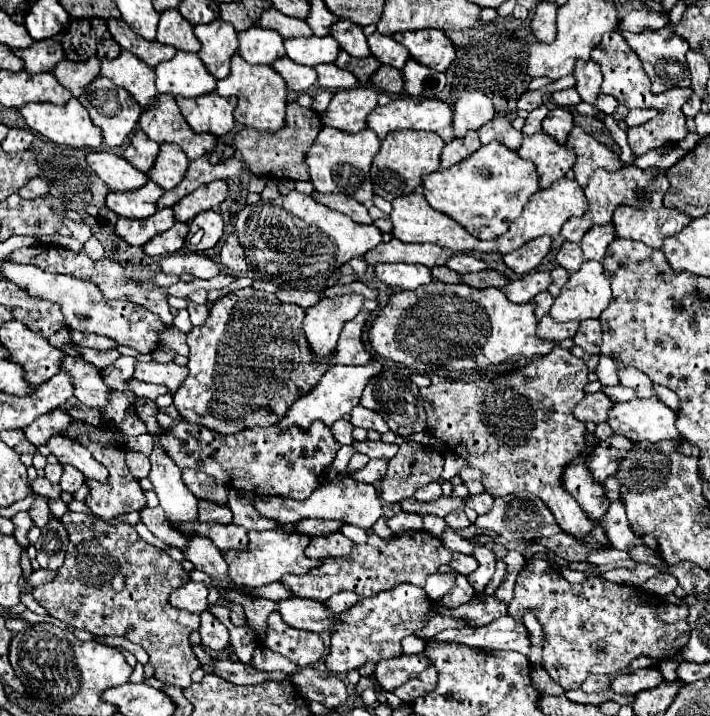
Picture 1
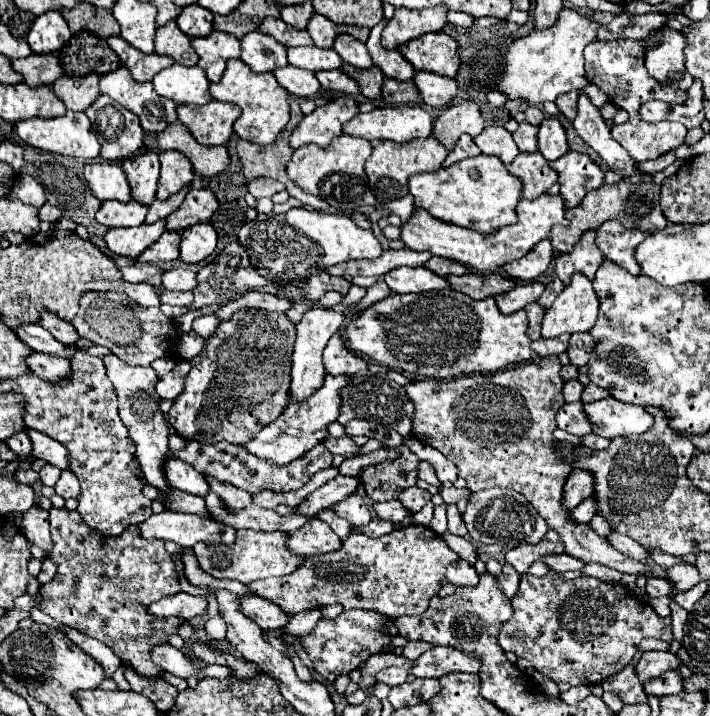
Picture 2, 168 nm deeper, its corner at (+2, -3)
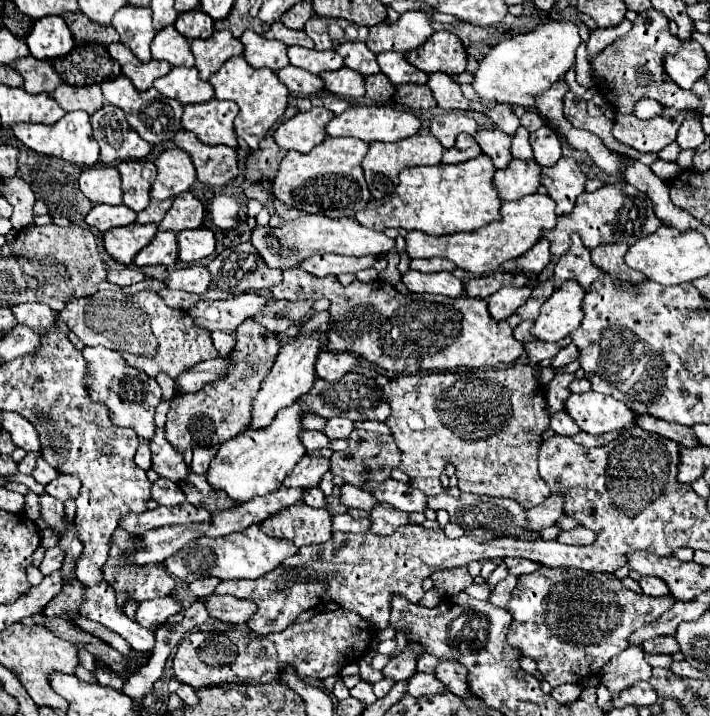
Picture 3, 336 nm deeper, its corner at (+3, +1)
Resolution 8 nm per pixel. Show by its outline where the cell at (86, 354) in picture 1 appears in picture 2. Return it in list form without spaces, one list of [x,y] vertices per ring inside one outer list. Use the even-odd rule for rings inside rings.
[[[29,324],[23,326],[19,330],[15,330],[15,334],[31,348],[35,348],[35,352],[45,352],[45,354],[57,354],[63,358],[71,358],[75,352],[79,352],[81,348],[77,346],[65,346],[61,342],[57,342],[45,328]]]

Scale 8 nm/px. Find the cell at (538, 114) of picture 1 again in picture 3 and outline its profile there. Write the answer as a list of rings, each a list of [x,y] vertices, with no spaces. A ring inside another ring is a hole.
[[[520,126],[516,136],[512,138],[512,156],[514,158],[520,158],[520,160],[530,160],[532,158],[532,148],[530,148],[528,136],[530,136],[530,132]]]

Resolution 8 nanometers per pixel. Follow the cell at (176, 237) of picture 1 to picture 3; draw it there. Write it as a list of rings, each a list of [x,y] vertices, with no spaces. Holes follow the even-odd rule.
[[[156,232],[154,240],[138,252],[134,258],[134,264],[138,268],[142,266],[152,266],[152,264],[162,264],[162,266],[172,266],[178,260],[178,240],[174,232]]]

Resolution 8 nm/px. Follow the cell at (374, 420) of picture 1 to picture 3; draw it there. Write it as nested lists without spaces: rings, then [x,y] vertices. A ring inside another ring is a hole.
[[[334,416],[334,418],[330,418],[330,420],[326,422],[326,426],[322,428],[322,434],[326,434],[330,440],[336,440],[336,438],[348,438],[352,430],[354,430],[352,420]]]

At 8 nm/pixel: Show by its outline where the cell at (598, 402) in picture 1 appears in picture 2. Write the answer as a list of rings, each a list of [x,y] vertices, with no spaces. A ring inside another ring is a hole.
[[[571,402],[559,408],[557,426],[575,436],[585,436],[591,432],[591,420],[587,420],[587,412],[583,412],[583,402]]]

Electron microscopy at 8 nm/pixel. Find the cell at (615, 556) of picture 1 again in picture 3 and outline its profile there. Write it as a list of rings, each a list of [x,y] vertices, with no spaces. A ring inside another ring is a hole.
[[[504,558],[504,564],[508,568],[508,574],[514,574],[514,576],[522,576],[522,574],[528,574],[538,568],[536,562],[522,560],[522,558]]]

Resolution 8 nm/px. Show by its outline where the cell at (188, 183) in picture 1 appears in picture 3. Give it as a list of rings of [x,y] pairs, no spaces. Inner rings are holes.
[[[150,200],[148,208],[142,210],[142,212],[138,212],[136,222],[138,224],[156,224],[158,226],[162,222],[164,214],[168,212],[170,204],[172,204],[172,200],[162,200],[162,202],[160,200]]]

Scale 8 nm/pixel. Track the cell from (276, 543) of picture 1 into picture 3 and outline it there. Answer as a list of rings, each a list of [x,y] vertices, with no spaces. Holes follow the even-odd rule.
[[[258,524],[234,532],[220,538],[198,538],[180,548],[174,556],[164,560],[164,568],[170,576],[182,580],[182,582],[194,582],[204,576],[214,576],[218,580],[240,580],[240,578],[258,578],[266,572],[272,572],[282,564],[282,560],[296,554],[296,546],[290,544],[290,540],[278,540],[272,536],[266,536],[260,532]]]

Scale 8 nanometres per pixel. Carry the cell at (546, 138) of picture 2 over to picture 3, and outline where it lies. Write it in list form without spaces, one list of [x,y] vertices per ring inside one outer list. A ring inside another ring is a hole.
[[[542,126],[540,130],[530,134],[530,146],[534,150],[534,160],[540,166],[554,166],[562,156],[560,138],[548,126]]]

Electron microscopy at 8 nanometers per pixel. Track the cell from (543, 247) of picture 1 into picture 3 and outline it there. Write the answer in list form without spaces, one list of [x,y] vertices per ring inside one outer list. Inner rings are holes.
[[[542,238],[522,258],[514,258],[514,260],[502,264],[502,268],[506,272],[542,272],[548,262],[550,262],[548,240]]]

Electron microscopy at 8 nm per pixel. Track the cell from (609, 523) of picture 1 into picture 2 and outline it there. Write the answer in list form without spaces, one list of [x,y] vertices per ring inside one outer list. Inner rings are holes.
[[[597,514],[593,520],[591,520],[591,528],[599,534],[599,536],[609,536],[613,530],[611,530],[611,524],[601,516]]]

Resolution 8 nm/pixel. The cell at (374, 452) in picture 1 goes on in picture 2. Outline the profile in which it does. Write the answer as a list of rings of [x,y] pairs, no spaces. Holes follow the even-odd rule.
[[[327,436],[323,440],[323,444],[333,454],[341,454],[341,456],[351,456],[351,454],[359,454],[361,452],[361,446],[357,446],[349,436],[343,436],[343,438],[331,438],[331,436]]]

